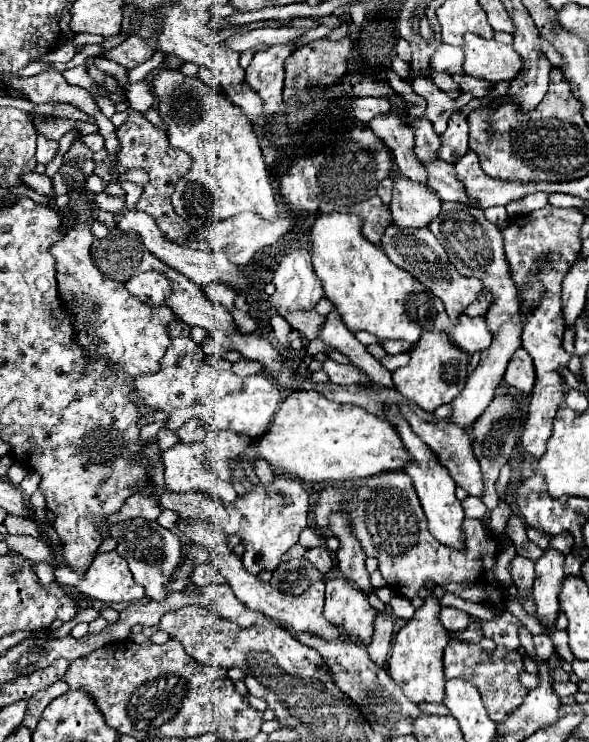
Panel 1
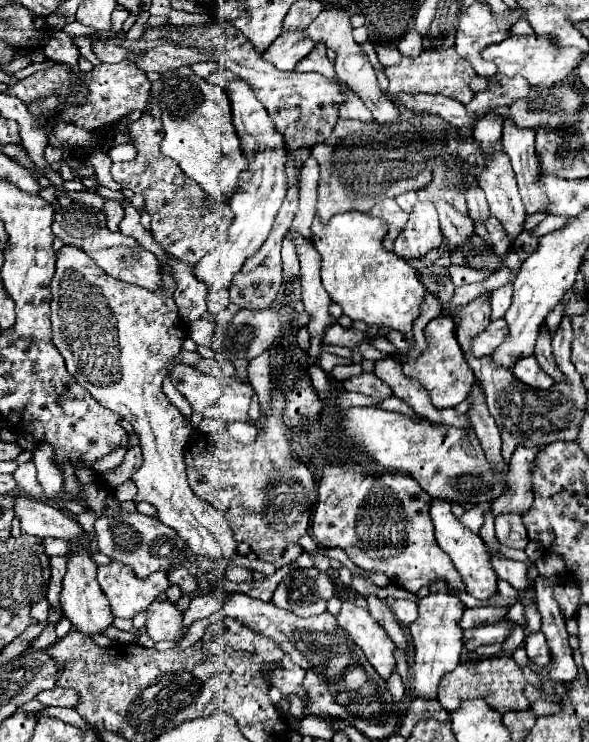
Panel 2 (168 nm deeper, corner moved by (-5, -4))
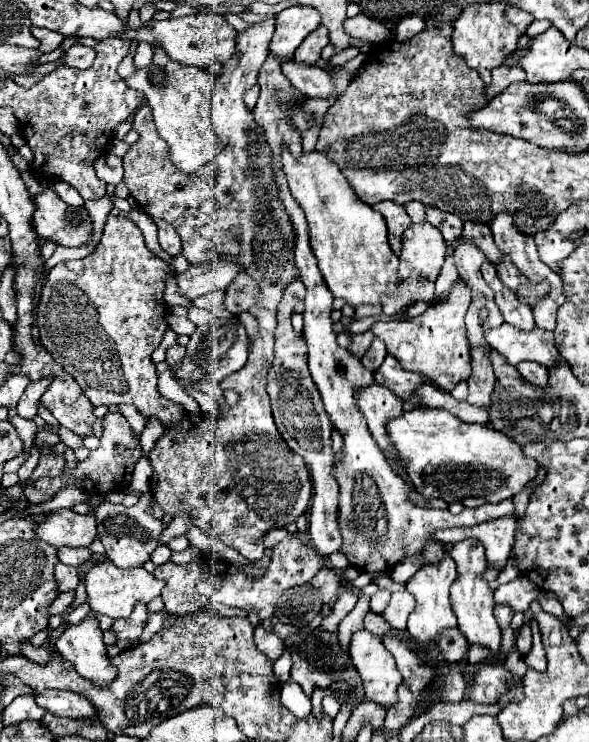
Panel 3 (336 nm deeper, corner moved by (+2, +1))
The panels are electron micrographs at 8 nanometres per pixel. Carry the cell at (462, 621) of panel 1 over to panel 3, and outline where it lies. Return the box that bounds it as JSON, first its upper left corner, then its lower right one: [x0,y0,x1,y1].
[495,576,539,612]

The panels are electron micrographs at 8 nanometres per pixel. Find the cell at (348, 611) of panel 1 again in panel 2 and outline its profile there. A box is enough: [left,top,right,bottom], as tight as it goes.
[336,601,396,679]

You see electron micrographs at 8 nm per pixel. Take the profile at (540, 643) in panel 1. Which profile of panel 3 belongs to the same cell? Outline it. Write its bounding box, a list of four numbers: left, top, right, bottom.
[515,624,531,656]

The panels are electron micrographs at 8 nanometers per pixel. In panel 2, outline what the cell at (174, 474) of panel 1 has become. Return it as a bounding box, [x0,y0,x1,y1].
[114,480,136,502]

